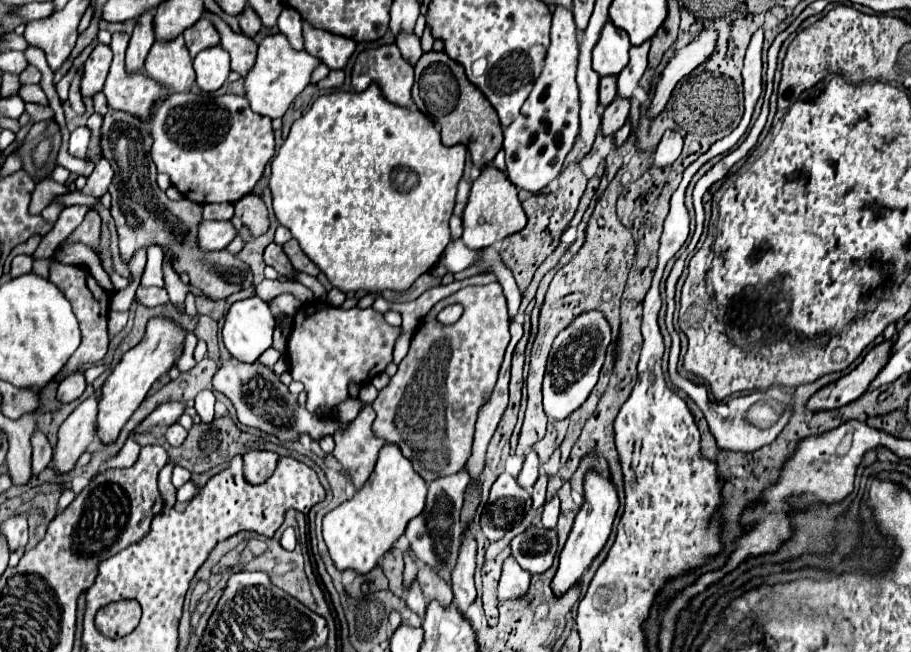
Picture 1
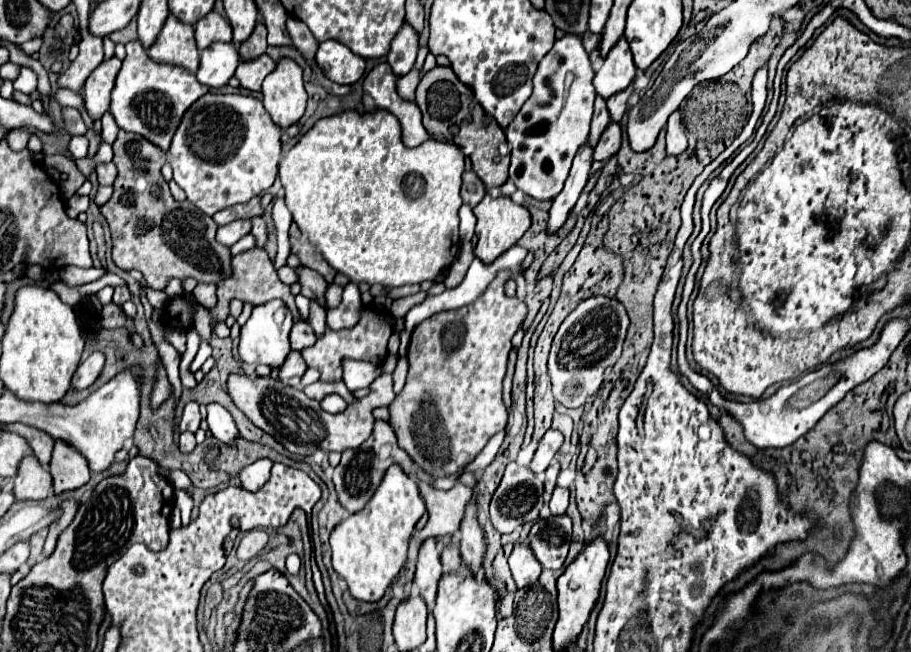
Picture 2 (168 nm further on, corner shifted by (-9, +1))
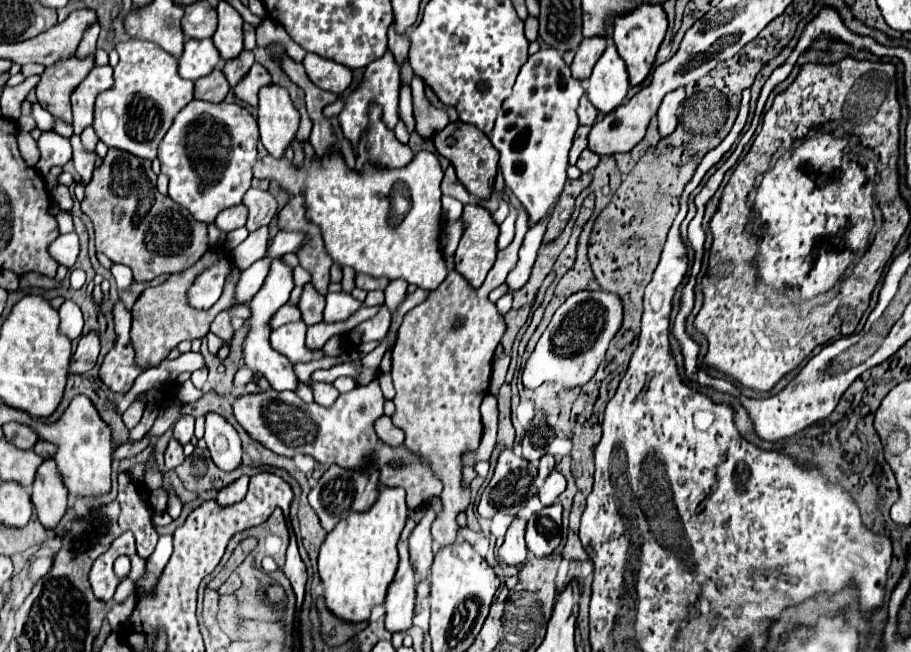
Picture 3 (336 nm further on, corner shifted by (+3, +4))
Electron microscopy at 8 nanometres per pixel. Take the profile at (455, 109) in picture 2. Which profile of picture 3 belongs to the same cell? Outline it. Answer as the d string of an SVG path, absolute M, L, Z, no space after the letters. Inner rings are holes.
M447 124L443 130L433 134L433 144L441 156L453 162L459 182L463 182L463 186L471 194L475 194L477 198L487 198L491 194L498 170L499 152L491 144L487 134L477 130L475 124Z

